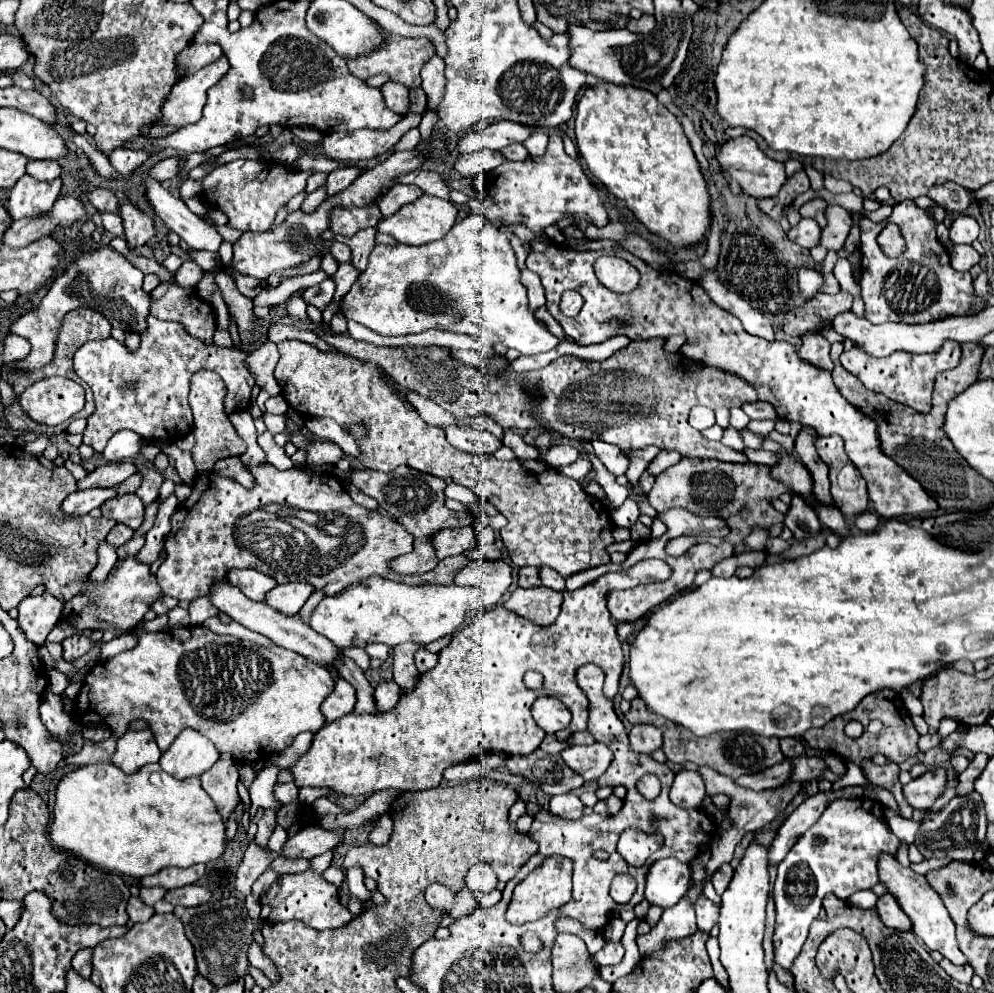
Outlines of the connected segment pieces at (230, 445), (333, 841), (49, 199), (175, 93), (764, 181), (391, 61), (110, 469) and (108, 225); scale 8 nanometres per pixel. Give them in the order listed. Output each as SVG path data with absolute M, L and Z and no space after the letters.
M200 370L194 372L192 380L190 380L190 394L188 394L188 404L192 408L194 414L194 438L196 444L192 448L192 460L196 464L198 474L206 474L212 472L214 464L222 458L228 456L242 456L246 452L246 444L244 440L238 436L234 428L230 426L227 414L224 414L222 408L222 400L226 396L226 388L222 384L222 380L212 372L212 370Z
M304 826L296 836L288 838L282 846L284 858L314 858L340 846L342 836L338 832L328 832L314 826Z
M22 176L14 188L8 192L8 212L14 220L20 218L40 218L52 210L58 198L62 180L40 182L32 176Z
M220 56L216 62L208 64L206 68L198 70L196 74L184 76L170 92L162 120L158 124L172 124L172 126L188 126L200 120L202 108L206 104L206 92L212 88L220 78L226 76L230 70L228 58Z
M740 136L740 138L732 138L728 140L722 150L720 150L720 166L724 170L728 170L742 186L744 194L752 196L752 198L772 198L780 192L782 184L786 182L786 172L784 172L784 164L768 158L760 148L758 144L750 138L750 136Z
M388 34L388 36L390 36L390 40L386 40L386 48L380 48L374 56L364 56L362 60L348 60L350 72L358 78L370 78L378 72L386 72L386 74L390 74L390 80L402 82L408 88L420 86L420 82L422 82L420 80L420 68L424 66L424 62L428 62L436 54L434 44L428 38L412 40L412 38L396 36L396 34Z
M108 462L108 464L102 464L100 468L96 468L94 472L90 472L82 482L78 482L78 488L80 490L92 488L92 486L112 488L136 472L138 472L138 468L134 462Z
M102 212L102 226L114 234L114 236L124 236L124 226L122 226L122 216L120 214L110 214L110 212Z

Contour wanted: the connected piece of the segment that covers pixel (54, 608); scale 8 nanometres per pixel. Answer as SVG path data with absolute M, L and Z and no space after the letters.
M40 594L40 596L28 596L18 604L18 622L30 642L40 646L50 630L58 624L64 612L64 600L52 596L52 594Z

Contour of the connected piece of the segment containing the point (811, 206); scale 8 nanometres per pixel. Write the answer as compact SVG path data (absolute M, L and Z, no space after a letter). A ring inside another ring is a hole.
M812 200L812 202L806 202L802 208L800 208L800 214L804 216L804 218L812 218L812 220L816 220L818 222L818 226L820 228L824 228L826 226L826 202L824 200Z

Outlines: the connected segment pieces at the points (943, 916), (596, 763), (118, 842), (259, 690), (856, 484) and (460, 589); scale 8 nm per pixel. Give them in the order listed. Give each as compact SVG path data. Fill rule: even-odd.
M882 856L882 864L880 864L880 882L888 886L890 894L898 898L902 910L910 916L912 920L912 930L914 934L930 948L940 952L944 958L948 958L952 964L964 966L968 964L966 956L962 954L962 950L958 948L958 940L956 940L956 928L954 922L950 920L950 914L946 912L946 908L942 908L942 900L938 900L938 894L934 892L934 888L930 888L930 884L926 882L924 876L912 872L910 868L904 868L896 858L890 856Z
M594 742L588 746L570 746L562 752L562 758L584 780L598 780L612 762L612 750L602 742Z
M98 762L98 764L88 764L88 766L82 766L82 768L76 768L72 772L68 772L58 788L56 788L56 804L54 804L54 820L50 824L50 838L54 842L54 846L62 848L62 850L70 850L78 856L82 856L86 862L90 862L92 866L102 866L110 872L116 872L116 874L124 874L124 876L132 876L132 878L144 878L144 876L150 876L166 866L178 866L178 868L188 868L188 866L194 866L194 864L206 864L206 862L212 862L212 860L218 860L222 856L222 852L226 850L226 826L224 826L224 820L218 812L218 808L214 806L212 798L206 794L206 790L200 786L200 778L184 778L184 780L176 780L172 778L170 774L166 774L160 764L148 764L148 766L142 766L136 774L124 774L120 768L116 768L114 764L110 762Z
M188 626L188 628L170 628L166 632L138 632L138 646L132 648L132 650L126 650L110 660L104 660L104 662L98 662L96 666L92 666L92 670L86 674L84 678L84 686L76 698L76 704L74 704L74 712L72 716L76 716L78 722L82 724L106 724L110 730L112 730L112 736L120 738L130 722L134 720L144 720L148 724L148 728L152 730L154 738L158 740L158 746L160 750L164 752L174 736L178 736L178 732L182 732L182 728L194 728L198 730L200 734L204 734L208 740L212 740L212 744L218 748L218 752L228 752L232 754L238 762L256 762L256 760L266 760L268 756L272 754L278 754L282 750L286 750L292 740L300 734L300 732L318 732L322 726L324 726L324 716L320 712L320 704L326 700L326 696L330 694L332 690L332 678L330 678L330 672L326 672L326 668L318 668L318 664L306 660L304 656L298 656L296 652L290 652L290 650L284 650L280 646L270 646L270 648L264 648L264 646L258 646L254 642L248 642L248 640L238 640L234 636L218 636L214 632L210 632L206 626Z
M836 434L816 436L814 446L818 450L818 456L830 468L830 484L832 484L830 490L836 508L850 520L866 512L868 510L866 482L860 476L858 468L846 456L844 440Z
M368 576L336 596L324 596L312 610L308 624L312 630L334 642L340 650L350 646L366 646L372 642L382 642L392 648L402 642L416 642L426 646L446 634L454 634L460 628L464 614L468 612L468 606L476 594L478 590L474 586L408 586L402 582L386 580L382 576Z

